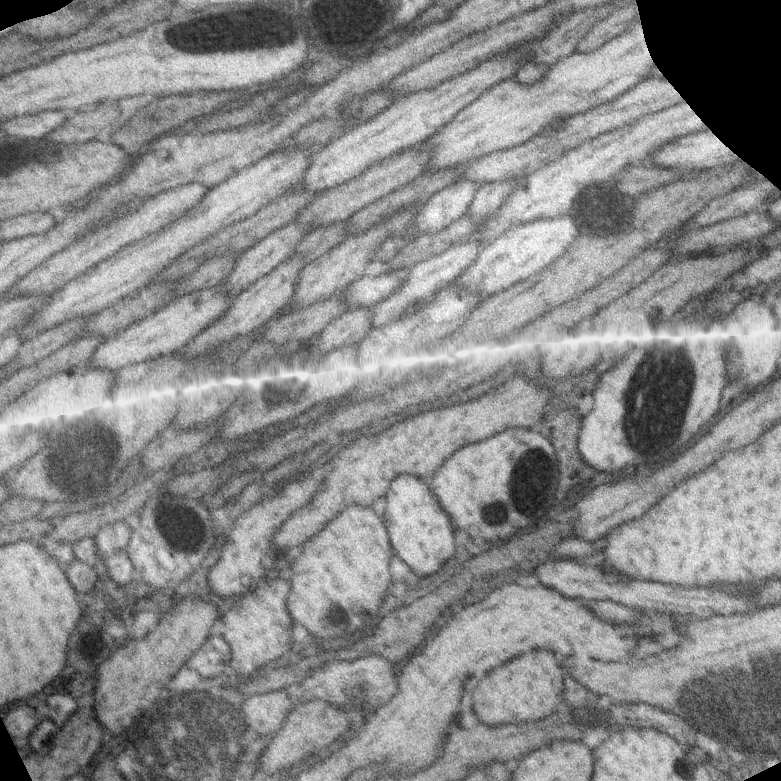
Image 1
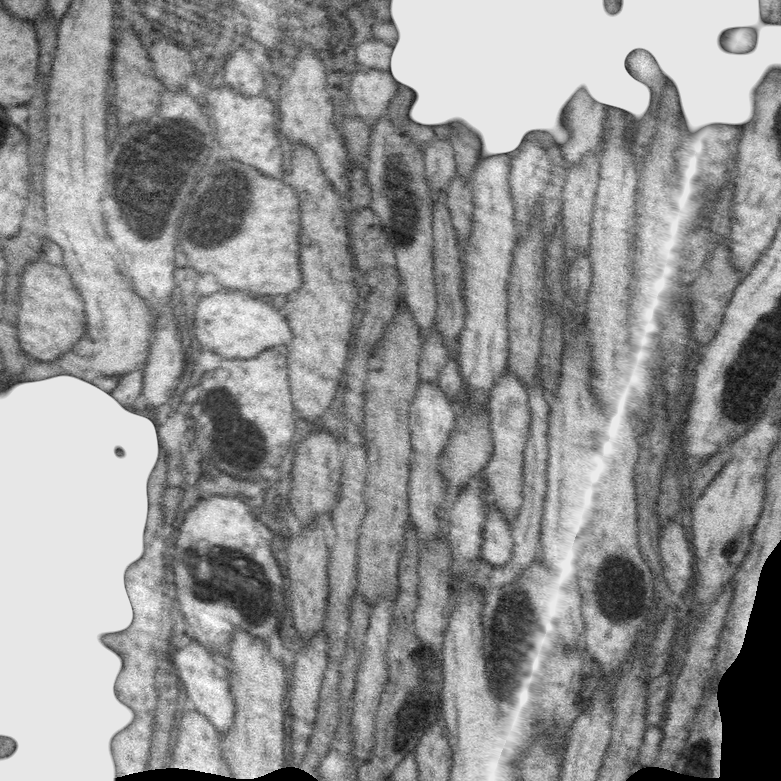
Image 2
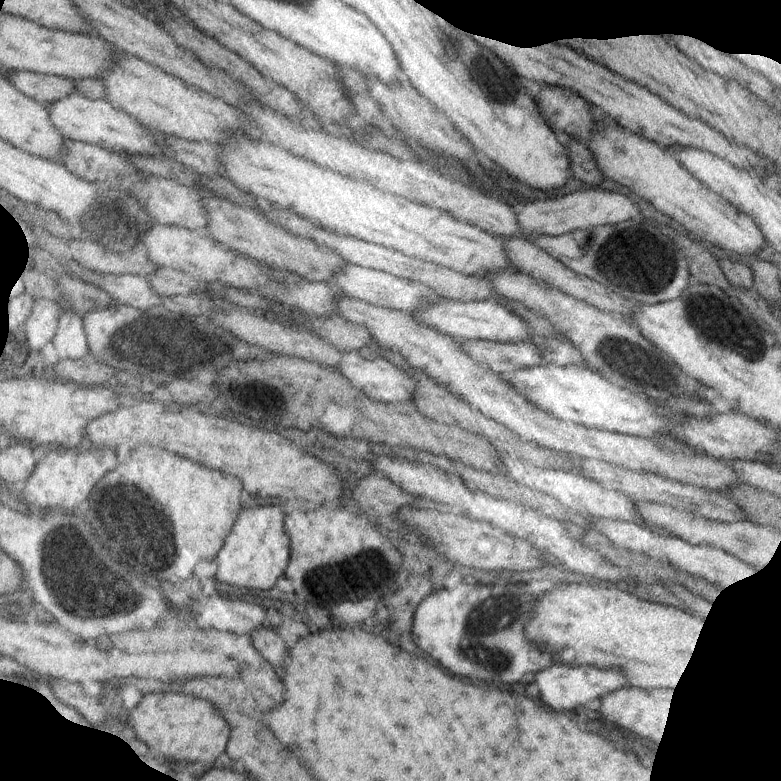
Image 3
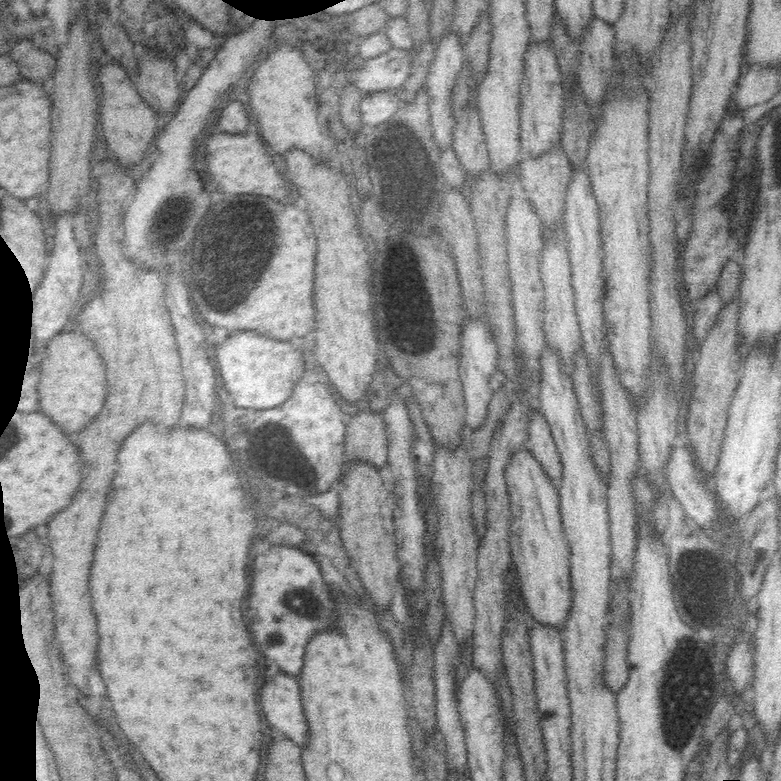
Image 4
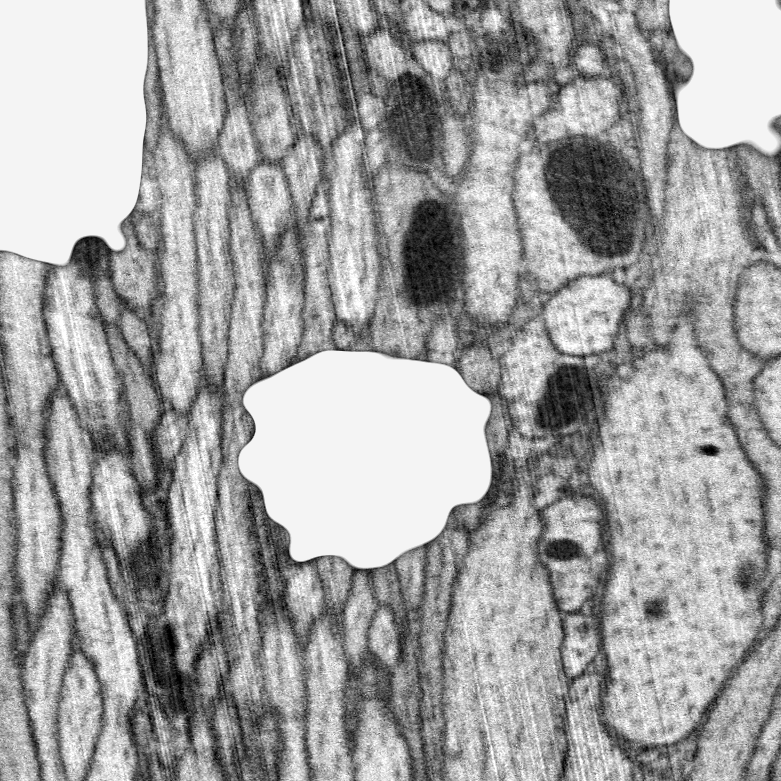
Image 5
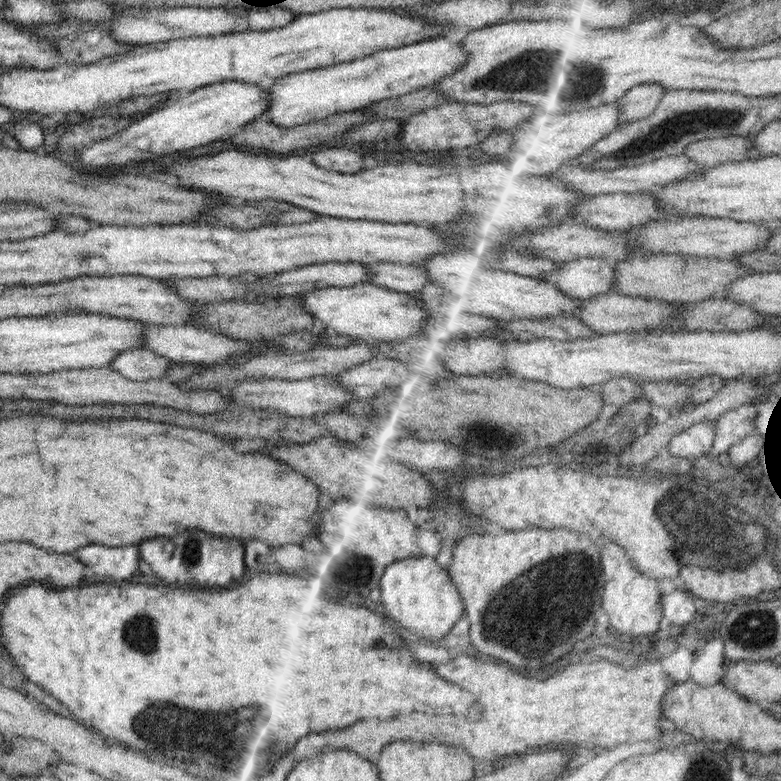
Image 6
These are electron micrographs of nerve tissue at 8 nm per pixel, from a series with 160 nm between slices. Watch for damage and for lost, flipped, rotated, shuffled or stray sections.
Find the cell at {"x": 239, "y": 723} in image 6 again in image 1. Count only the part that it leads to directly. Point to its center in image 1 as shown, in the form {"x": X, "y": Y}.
{"x": 759, "y": 512}

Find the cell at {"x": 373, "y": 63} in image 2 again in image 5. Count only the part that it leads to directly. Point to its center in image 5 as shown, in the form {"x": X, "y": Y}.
{"x": 422, "y": 23}

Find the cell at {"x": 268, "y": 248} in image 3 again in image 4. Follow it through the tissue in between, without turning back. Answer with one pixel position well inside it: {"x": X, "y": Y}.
{"x": 545, "y": 177}

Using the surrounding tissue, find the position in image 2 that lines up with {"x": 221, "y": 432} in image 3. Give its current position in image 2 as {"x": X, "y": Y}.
{"x": 329, "y": 252}

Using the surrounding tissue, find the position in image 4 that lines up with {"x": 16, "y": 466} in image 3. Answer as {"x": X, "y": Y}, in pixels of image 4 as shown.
{"x": 241, "y": 126}

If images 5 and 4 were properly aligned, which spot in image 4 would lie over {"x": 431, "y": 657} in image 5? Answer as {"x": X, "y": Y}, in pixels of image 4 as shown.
{"x": 424, "y": 695}

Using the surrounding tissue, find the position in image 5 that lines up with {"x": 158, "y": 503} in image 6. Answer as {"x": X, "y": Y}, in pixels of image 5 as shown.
{"x": 527, "y": 582}

